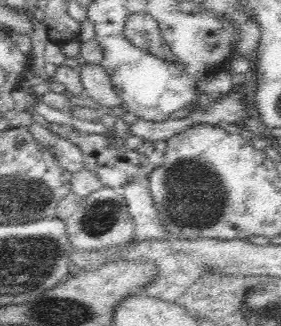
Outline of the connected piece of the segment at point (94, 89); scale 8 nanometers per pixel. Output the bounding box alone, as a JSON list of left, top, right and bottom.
[79,64,121,112]

